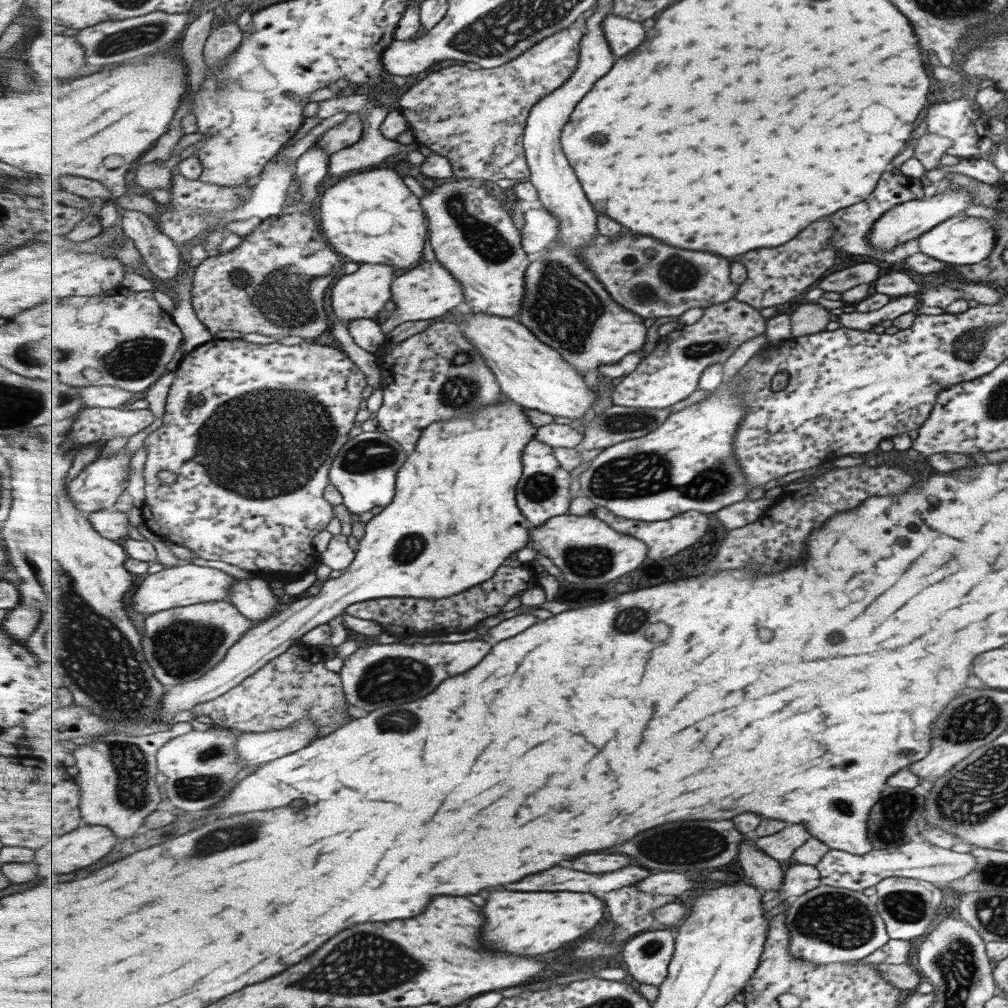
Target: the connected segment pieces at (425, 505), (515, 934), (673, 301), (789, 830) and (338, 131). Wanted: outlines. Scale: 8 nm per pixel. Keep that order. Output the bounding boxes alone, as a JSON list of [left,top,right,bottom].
[[160,395,538,723],[485,892,608,956],[582,230,739,318],[756,824,809,863],[319,113,364,153]]

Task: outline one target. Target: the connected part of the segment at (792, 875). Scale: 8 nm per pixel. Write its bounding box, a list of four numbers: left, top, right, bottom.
[764,863,821,911]

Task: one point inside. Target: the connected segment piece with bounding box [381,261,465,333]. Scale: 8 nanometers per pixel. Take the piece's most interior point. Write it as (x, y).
(428, 291)

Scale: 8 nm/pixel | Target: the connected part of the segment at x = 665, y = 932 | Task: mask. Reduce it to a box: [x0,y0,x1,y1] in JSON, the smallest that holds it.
[623,929,676,986]

